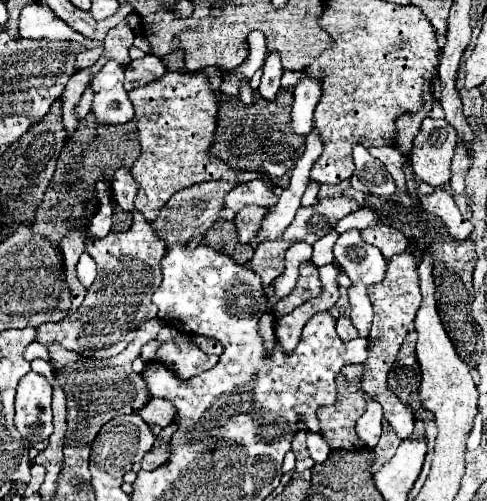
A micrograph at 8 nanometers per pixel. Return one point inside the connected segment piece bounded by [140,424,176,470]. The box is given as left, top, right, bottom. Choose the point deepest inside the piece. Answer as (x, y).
(158, 453)

